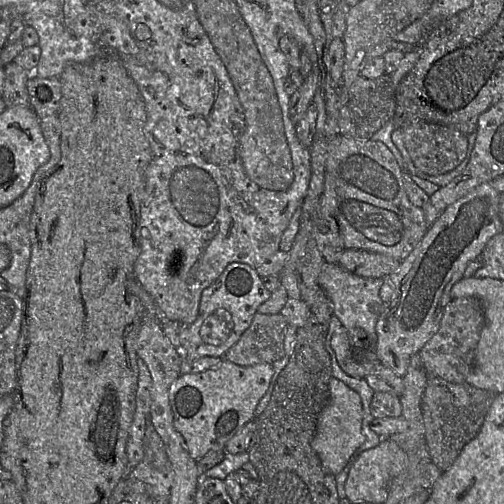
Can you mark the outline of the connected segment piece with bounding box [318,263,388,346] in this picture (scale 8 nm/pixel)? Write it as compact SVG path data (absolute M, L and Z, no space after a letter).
M324 263L318 277L318 284L332 304L335 315L345 328L361 328L366 332L370 341L376 346L376 323L378 314L371 310L371 305L384 304L379 291L385 278L364 278L342 268L339 264Z

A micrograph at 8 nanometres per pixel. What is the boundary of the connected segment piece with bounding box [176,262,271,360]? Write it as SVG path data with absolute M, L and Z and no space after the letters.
M234 262L203 290L198 316L189 326L191 338L187 344L178 348L182 360L199 357L218 357L223 359L226 352L240 339L250 326L258 307L267 301L271 293L264 287L262 278L248 264Z

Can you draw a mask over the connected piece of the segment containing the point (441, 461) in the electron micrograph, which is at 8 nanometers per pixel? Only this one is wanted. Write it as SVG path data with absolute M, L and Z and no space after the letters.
M427 374L421 400L425 442L433 463L440 470L447 470L463 447L476 436L495 396L491 391L467 383L453 383Z

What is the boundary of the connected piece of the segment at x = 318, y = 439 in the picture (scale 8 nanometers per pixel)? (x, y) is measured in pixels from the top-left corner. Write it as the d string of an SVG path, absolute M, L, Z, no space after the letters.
M333 376L329 380L329 390L330 400L318 418L311 447L318 455L325 473L337 475L349 462L355 450L365 441L362 432L363 407L360 395Z

